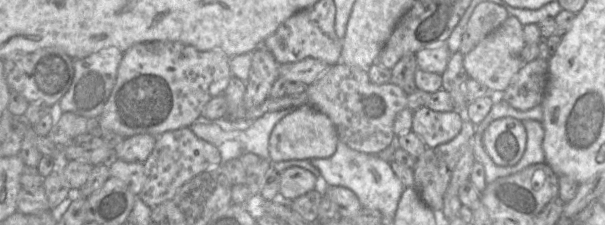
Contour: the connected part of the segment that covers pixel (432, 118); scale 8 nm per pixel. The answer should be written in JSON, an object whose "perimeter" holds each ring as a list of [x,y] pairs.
{"perimeter":[[[421,107],[413,112],[412,132],[427,148],[435,148],[453,140],[461,131],[462,120],[458,112],[434,112]]]}

